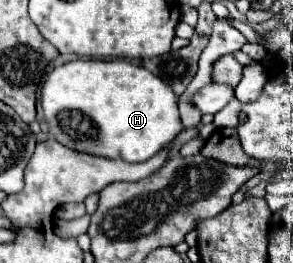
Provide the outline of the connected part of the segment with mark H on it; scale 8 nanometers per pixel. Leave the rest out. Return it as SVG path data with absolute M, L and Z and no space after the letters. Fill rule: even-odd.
M74 59L54 67L40 91L52 137L76 151L140 163L180 133L178 97L148 69L124 59Z

